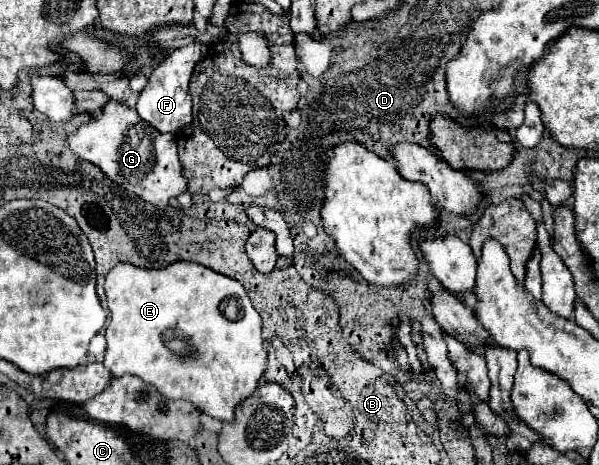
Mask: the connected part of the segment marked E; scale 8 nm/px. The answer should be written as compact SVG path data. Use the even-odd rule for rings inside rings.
M177 261L163 269L141 269L141 267L129 265L129 263L117 263L117 267L113 267L105 279L105 295L107 295L107 305L111 311L111 321L105 329L107 353L105 353L103 365L111 371L111 375L115 375L115 377L121 377L125 373L137 375L143 381L151 383L159 393L163 393L169 399L189 399L193 405L197 405L199 411L203 411L215 419L227 421L227 423L231 423L235 419L235 415L233 415L235 407L257 389L257 381L263 375L265 363L267 363L267 351L263 349L263 337L261 337L261 315L251 305L241 283L237 283L235 279L229 279L209 267L191 263L191 261Z

